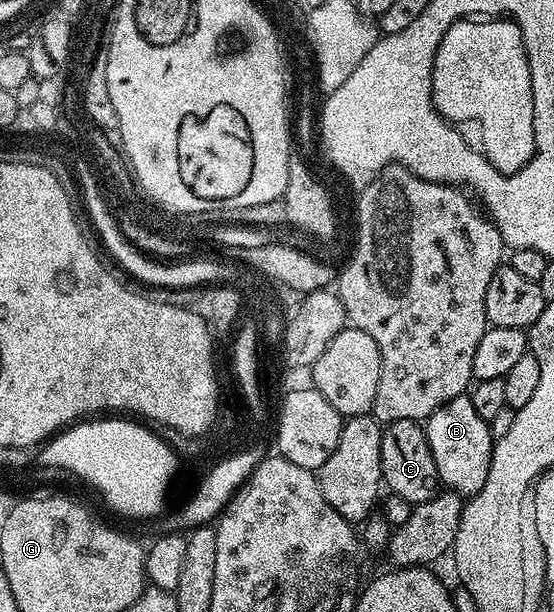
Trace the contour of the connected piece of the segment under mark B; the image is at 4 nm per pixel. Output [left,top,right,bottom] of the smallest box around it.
[424,393,494,500]

